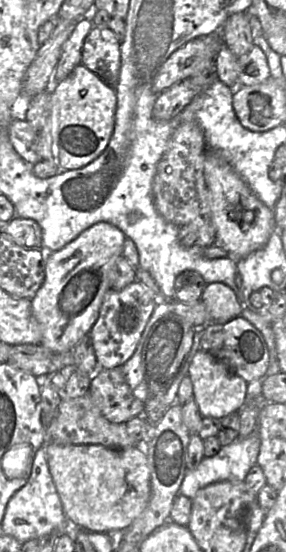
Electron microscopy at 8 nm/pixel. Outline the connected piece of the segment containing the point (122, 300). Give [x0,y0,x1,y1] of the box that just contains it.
[90,281,156,369]

